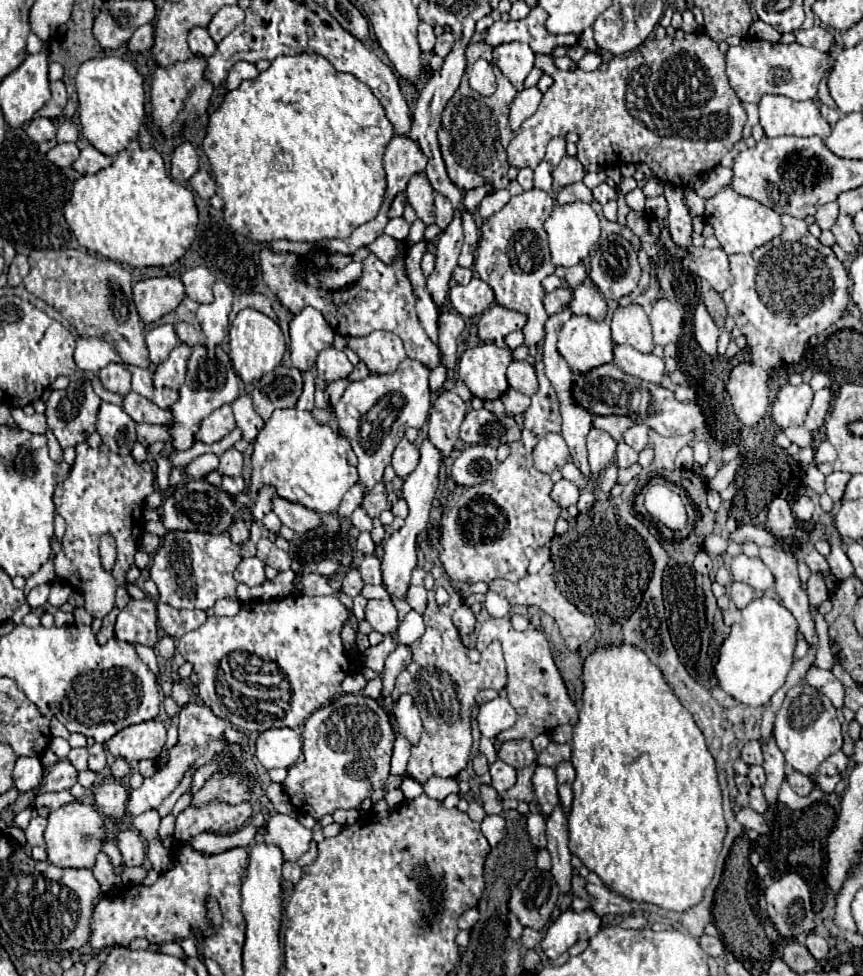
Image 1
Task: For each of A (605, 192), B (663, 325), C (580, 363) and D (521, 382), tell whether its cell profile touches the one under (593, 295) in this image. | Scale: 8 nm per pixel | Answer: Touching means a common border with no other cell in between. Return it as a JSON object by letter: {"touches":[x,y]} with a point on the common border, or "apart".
{"A":"apart","B":"apart","C":{"touches":[591,316]},"D":"apart"}

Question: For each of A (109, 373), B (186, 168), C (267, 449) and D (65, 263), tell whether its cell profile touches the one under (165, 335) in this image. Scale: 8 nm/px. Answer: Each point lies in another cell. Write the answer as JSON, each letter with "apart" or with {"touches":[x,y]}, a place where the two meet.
{"A":"apart","B":"apart","C":"apart","D":{"touches":[146,348]}}

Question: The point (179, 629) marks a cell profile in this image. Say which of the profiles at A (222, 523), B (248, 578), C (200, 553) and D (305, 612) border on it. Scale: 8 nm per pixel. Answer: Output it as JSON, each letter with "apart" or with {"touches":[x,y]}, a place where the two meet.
{"A":"apart","B":"apart","C":{"touches":[181,608]},"D":{"touches":[192,629]}}

